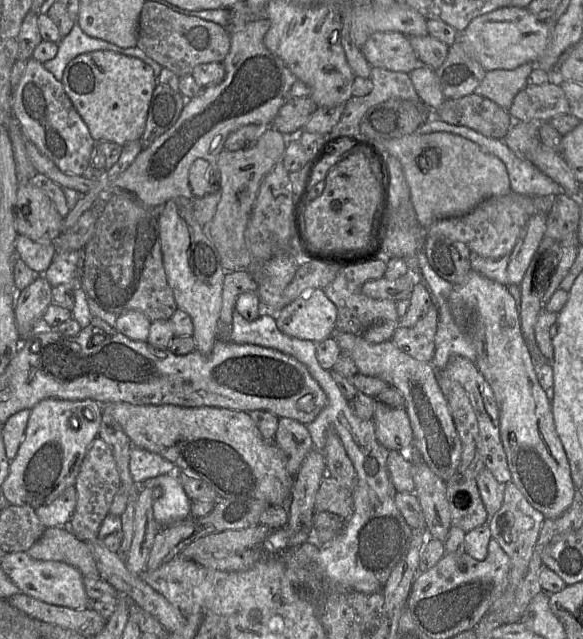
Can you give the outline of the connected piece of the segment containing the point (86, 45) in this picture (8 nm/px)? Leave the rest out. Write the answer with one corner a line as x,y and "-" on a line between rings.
75,22
70,33
63,37
58,43
58,52
56,56
42,64
58,81
61,81
64,70
72,59
78,55
98,50
110,50
130,57
139,57
142,60
144,60
145,57
149,59
149,57
137,46
121,48
107,41
92,38
86,35

